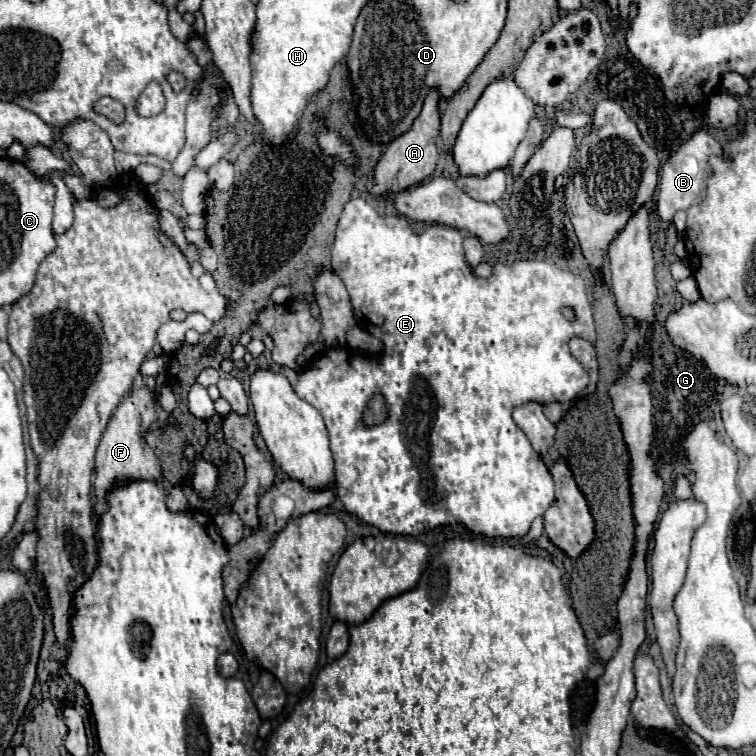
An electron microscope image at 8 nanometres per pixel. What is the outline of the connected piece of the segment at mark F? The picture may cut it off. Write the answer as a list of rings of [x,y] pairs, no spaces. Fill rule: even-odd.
[[[142,386],[130,392],[130,396],[126,396],[116,412],[112,414],[98,452],[96,452],[96,480],[94,480],[94,488],[96,488],[96,514],[102,514],[106,510],[106,502],[104,502],[104,494],[118,482],[124,480],[158,480],[162,476],[158,458],[154,454],[154,450],[146,444],[144,440],[144,432],[148,430],[148,424],[158,420],[158,402],[156,402],[156,394],[152,388]]]

